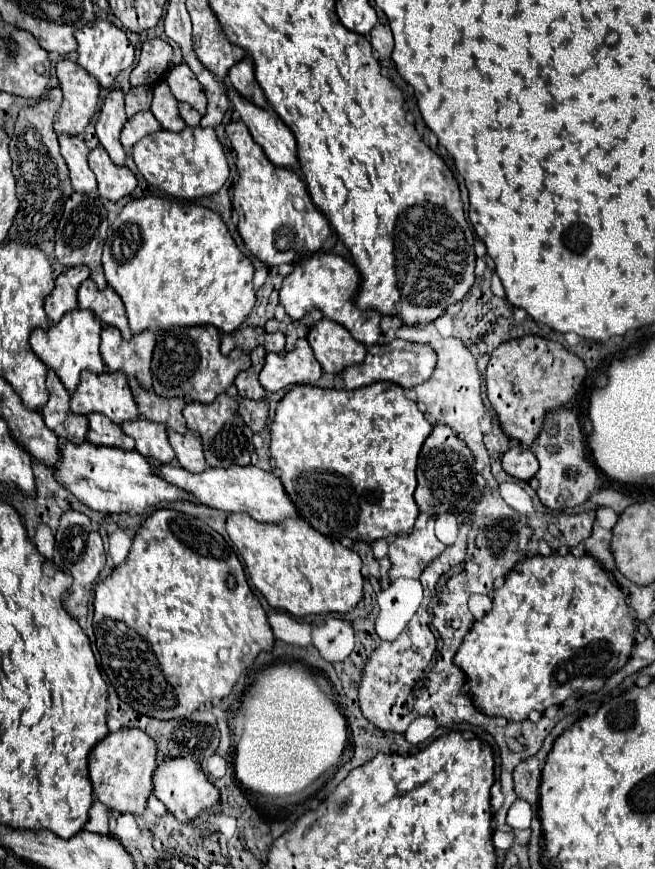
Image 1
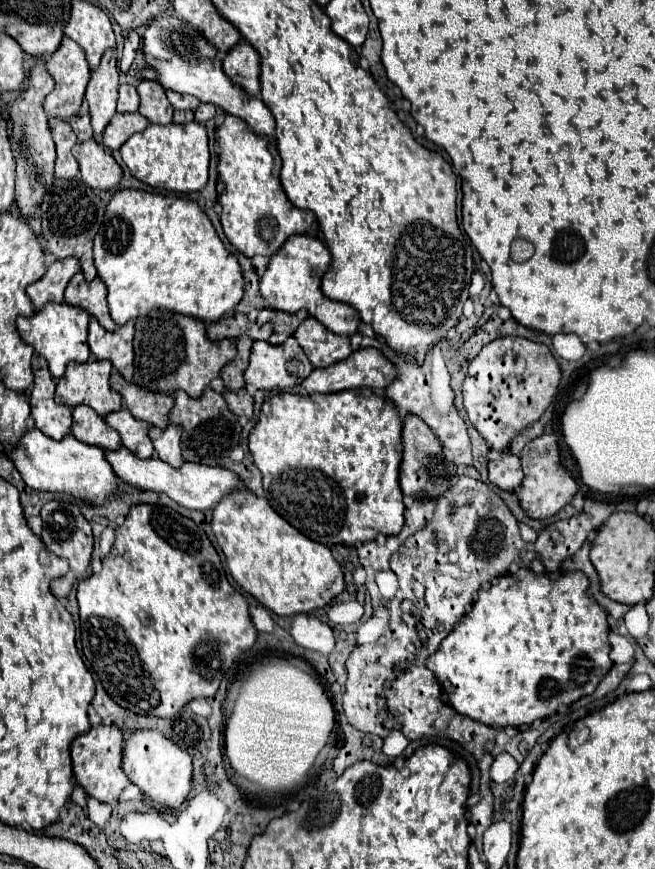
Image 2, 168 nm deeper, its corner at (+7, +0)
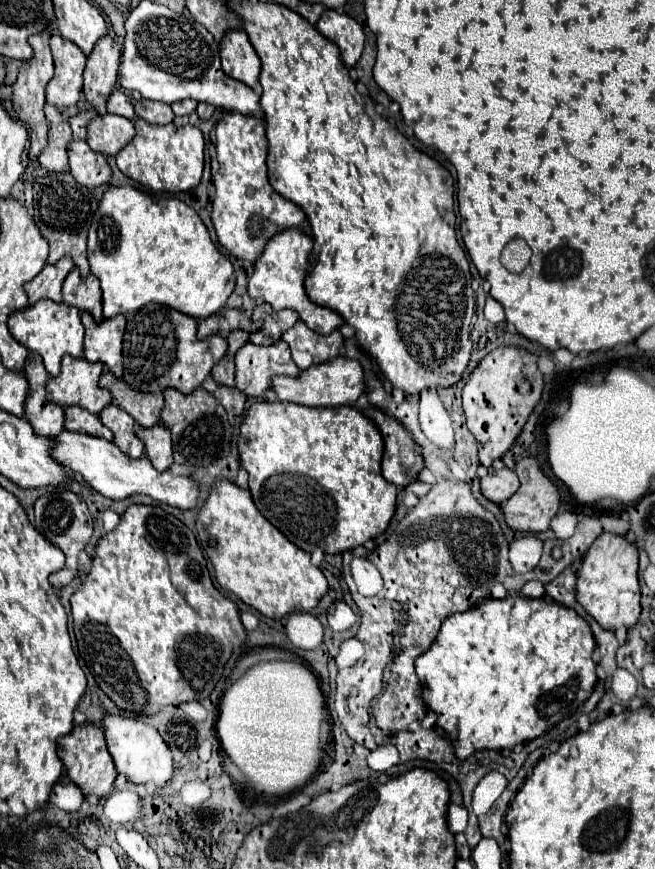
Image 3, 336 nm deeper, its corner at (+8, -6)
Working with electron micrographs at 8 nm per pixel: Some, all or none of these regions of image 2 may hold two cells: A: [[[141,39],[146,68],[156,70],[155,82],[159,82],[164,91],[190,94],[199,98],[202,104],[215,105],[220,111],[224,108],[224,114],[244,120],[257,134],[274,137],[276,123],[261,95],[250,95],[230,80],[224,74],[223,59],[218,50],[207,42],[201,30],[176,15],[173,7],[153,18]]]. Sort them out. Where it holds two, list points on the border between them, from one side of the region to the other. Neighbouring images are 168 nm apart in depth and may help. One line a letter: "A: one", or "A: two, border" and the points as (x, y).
A: one

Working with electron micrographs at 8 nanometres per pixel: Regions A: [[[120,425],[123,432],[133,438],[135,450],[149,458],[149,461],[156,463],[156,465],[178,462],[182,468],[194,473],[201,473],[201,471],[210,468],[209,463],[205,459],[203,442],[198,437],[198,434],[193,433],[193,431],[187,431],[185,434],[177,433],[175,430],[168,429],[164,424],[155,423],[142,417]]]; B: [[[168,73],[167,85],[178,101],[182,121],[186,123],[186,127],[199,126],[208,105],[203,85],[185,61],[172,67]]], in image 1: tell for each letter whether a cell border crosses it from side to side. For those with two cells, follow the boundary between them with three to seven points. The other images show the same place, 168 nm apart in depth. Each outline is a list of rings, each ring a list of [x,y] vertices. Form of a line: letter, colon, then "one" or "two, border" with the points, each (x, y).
A: two, border (168, 429), (168, 442), (172, 447), (176, 461)
B: two, border (178, 101), (186, 101), (201, 116)

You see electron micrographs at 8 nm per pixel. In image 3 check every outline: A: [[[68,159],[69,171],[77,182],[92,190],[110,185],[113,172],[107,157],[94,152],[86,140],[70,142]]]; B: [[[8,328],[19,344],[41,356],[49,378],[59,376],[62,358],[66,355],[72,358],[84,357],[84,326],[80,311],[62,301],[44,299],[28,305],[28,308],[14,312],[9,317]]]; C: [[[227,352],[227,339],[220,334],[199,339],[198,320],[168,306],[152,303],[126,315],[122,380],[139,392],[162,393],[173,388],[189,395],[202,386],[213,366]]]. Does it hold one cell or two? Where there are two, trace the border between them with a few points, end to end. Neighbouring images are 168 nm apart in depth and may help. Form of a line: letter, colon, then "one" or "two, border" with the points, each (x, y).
A: one
B: one
C: one

